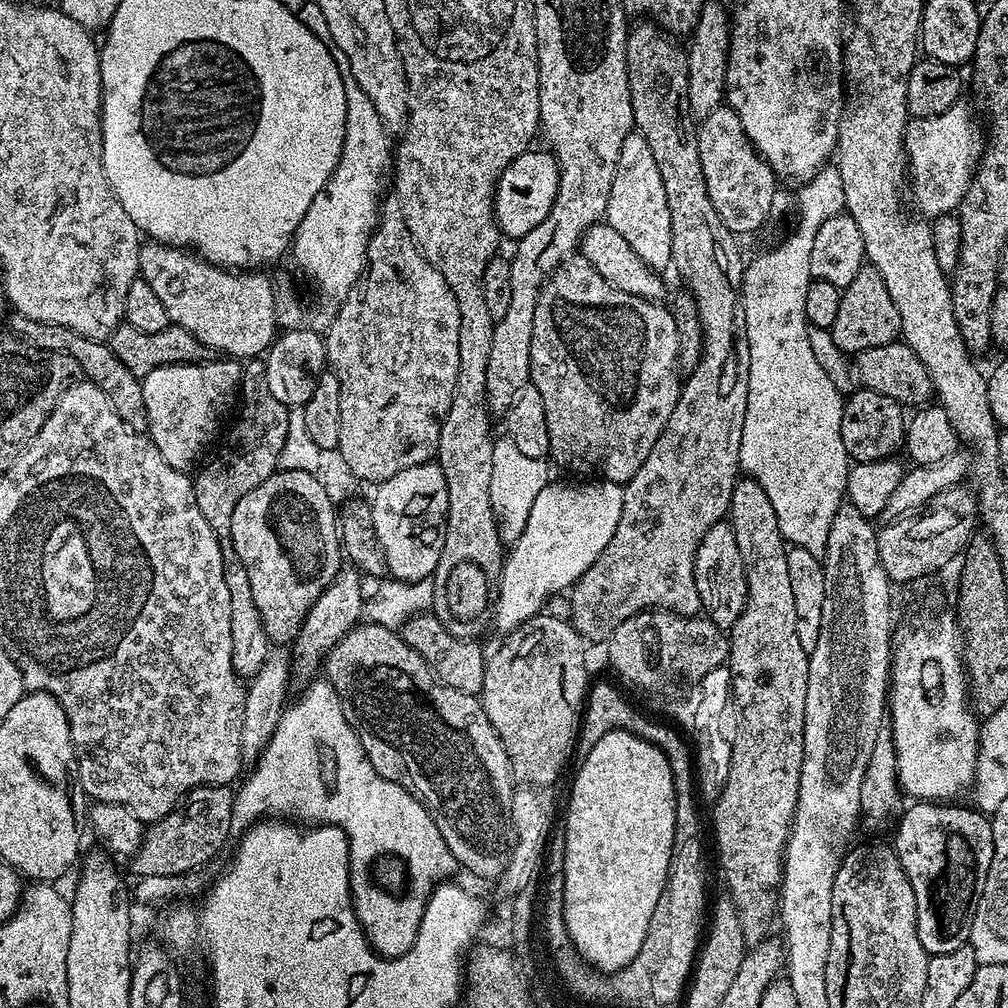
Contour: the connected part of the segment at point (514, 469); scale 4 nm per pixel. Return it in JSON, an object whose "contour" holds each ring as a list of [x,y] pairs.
{"contour":[[[507,434],[501,435],[493,443],[494,471],[490,474],[490,506],[496,519],[496,529],[505,545],[515,544],[526,530],[526,518],[530,518],[530,510],[534,510],[534,498],[550,483],[549,465],[539,460],[526,458],[518,446]]]}

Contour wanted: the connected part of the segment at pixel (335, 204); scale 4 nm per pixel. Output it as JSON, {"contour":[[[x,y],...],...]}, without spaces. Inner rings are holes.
{"contour":[[[352,86],[346,94],[346,134],[342,154],[334,174],[318,190],[310,210],[296,227],[290,245],[290,257],[320,287],[324,296],[343,298],[357,278],[364,273],[364,255],[368,238],[372,235],[382,208],[380,187],[384,184],[384,171],[389,171],[394,152],[388,148],[390,133],[384,129],[374,102],[366,98],[361,88]]]}

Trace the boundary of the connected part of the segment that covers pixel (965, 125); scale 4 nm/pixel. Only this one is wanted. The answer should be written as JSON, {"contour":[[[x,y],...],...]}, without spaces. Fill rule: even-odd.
{"contour":[[[957,102],[937,116],[909,119],[904,135],[904,149],[908,151],[910,196],[920,207],[919,215],[935,218],[955,213],[970,186],[973,174],[980,166],[980,157],[986,147],[986,128],[976,121],[972,108]]]}

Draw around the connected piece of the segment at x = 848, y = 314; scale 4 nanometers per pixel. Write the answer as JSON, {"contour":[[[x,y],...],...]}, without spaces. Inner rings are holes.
{"contour":[[[865,266],[854,274],[854,282],[845,286],[838,302],[837,318],[830,329],[834,343],[844,354],[857,354],[874,347],[886,346],[900,336],[900,315],[882,274],[871,266]]]}

